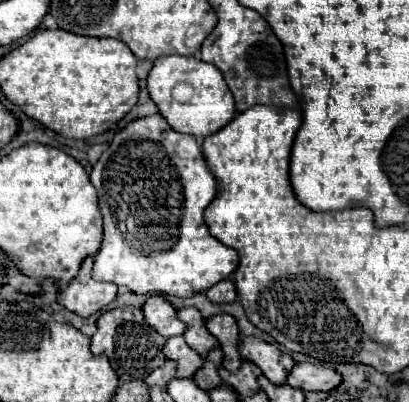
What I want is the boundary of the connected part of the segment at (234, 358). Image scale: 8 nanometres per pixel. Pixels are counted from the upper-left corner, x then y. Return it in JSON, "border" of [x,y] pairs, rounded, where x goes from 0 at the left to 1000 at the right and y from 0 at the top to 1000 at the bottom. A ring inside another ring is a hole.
{"border":[[[528,784],[518,794],[504,799],[504,813],[513,818],[513,828],[538,848],[538,863],[548,873],[548,913],[557,923],[582,923],[592,908],[592,888],[582,878],[582,858],[587,858],[587,823],[577,808],[577,794],[567,784]]]}

